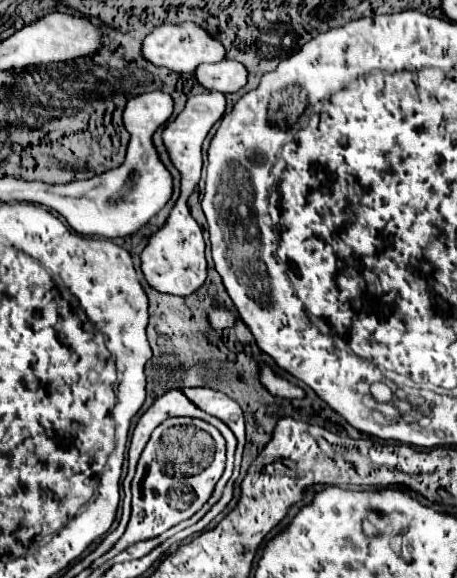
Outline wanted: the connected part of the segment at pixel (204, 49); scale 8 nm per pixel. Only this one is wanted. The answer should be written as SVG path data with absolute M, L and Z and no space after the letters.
M183 22L183 24L165 24L155 28L143 42L143 56L157 64L157 66L165 66L169 70L175 72L195 72L195 68L199 64L205 62L221 62L225 60L225 46L213 38L203 26L195 24L195 22Z

